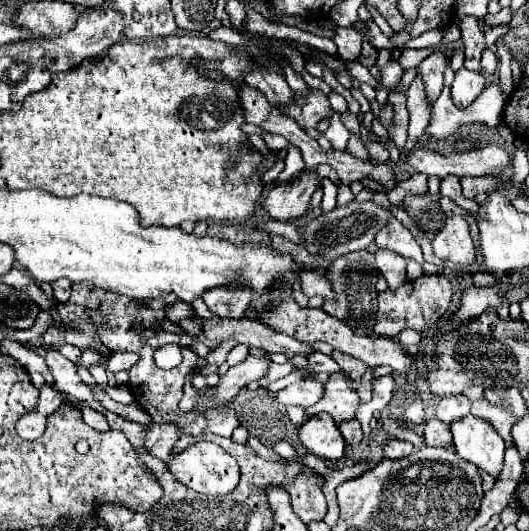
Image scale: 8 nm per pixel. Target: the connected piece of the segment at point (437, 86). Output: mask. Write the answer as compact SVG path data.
M432 51L420 65L416 65L416 75L422 77L426 87L428 103L434 103L442 93L442 75L444 75L444 55Z

